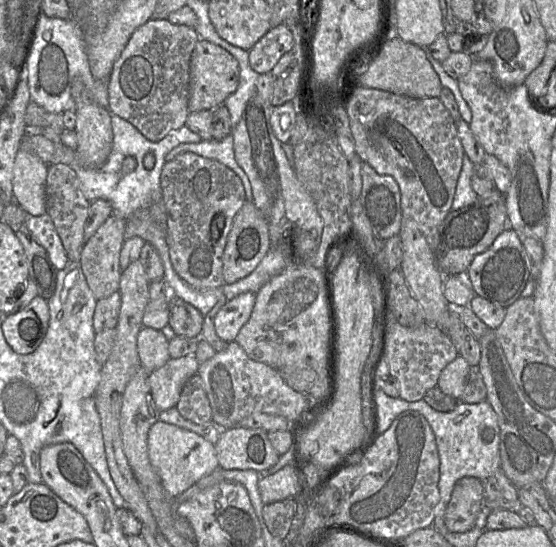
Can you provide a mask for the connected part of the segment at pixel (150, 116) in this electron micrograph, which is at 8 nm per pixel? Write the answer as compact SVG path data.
M149 19L138 27L113 65L108 79L108 110L134 125L148 140L158 142L171 130L185 125L189 114L188 84L192 52L199 37L194 28L174 25L168 19Z

